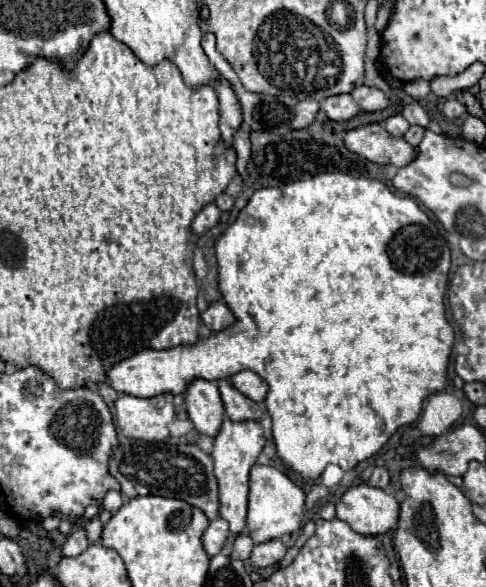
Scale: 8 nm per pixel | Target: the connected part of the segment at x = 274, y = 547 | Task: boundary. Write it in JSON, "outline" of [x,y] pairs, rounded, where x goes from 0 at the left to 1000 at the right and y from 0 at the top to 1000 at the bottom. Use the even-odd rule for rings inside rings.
{"outline":[[[560,918],[560,922],[547,922],[519,935],[514,956],[523,966],[556,966],[556,963],[572,959],[584,949],[584,942],[588,942],[588,932],[580,928],[580,922]]]}

